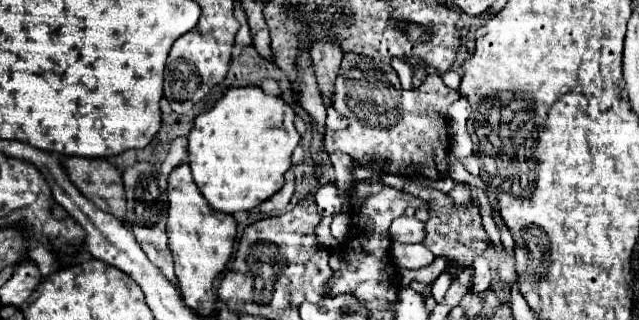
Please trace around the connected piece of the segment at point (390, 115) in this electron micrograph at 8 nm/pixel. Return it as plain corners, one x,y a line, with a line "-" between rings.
352,52
344,54
332,106
350,120
350,126
340,132
326,132
324,152
346,152
354,162
364,166
380,162
390,174
408,172
424,174
430,180
446,178
446,156
450,148
446,112
460,94
450,90
432,68
426,68
426,72
426,80
418,90
402,90
398,74
390,64

